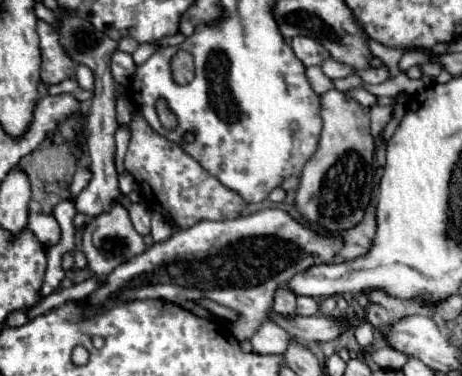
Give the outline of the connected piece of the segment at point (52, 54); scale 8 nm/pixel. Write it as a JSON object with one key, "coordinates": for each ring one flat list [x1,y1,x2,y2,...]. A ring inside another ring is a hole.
{"coordinates":[[37,21,37,33,41,39,41,81,47,85,55,85,67,77,73,77,73,61,67,57,67,53,59,45,57,29,45,21]]}

